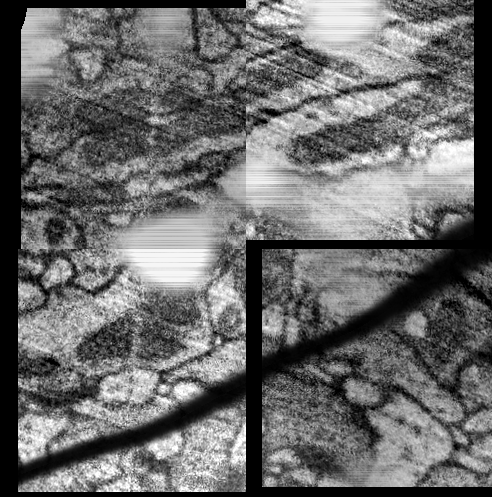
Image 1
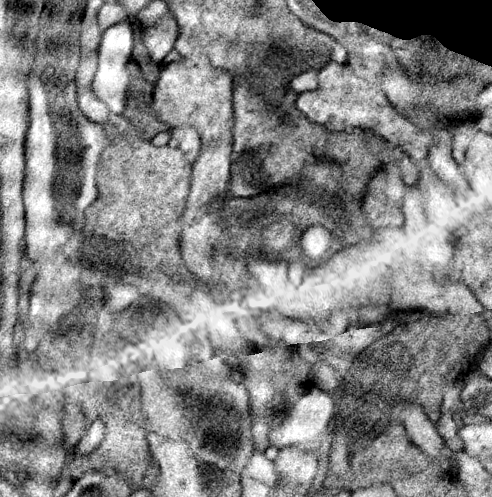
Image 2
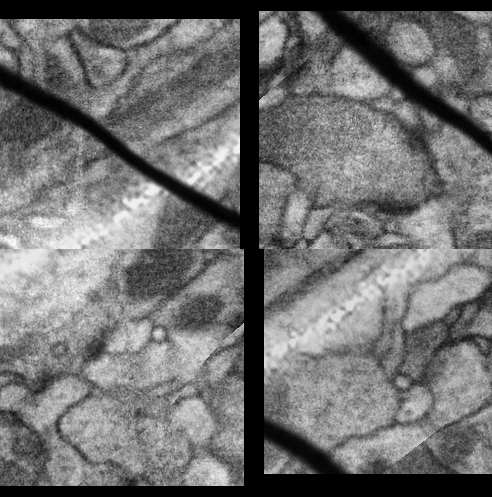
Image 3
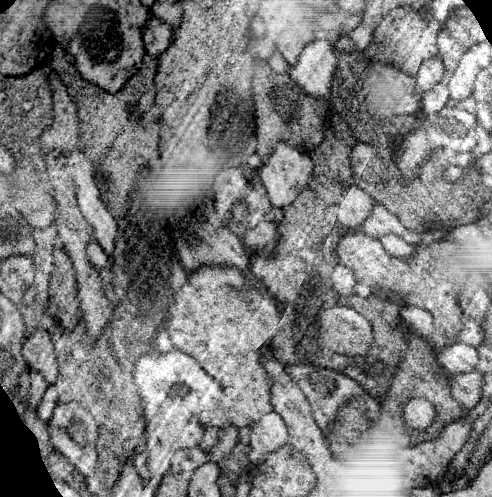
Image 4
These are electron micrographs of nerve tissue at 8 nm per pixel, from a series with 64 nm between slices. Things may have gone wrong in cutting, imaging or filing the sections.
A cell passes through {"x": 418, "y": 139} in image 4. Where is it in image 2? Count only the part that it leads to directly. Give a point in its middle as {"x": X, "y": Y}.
{"x": 481, "y": 394}

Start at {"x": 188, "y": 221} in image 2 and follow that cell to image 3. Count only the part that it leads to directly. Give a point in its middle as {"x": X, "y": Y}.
{"x": 390, "y": 446}

